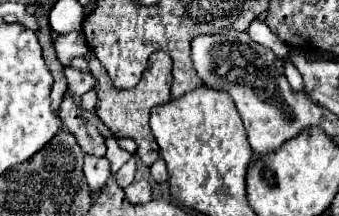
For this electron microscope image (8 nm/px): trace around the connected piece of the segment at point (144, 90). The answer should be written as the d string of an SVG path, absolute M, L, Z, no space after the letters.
M163 50L153 52L141 82L133 90L117 90L113 86L111 78L109 78L109 74L105 72L105 68L101 64L97 64L97 56L93 52L87 52L85 60L89 64L91 74L97 80L97 98L99 98L99 102L97 102L95 110L99 114L99 118L115 134L115 138L123 138L123 136L133 138L139 146L137 152L139 152L141 162L151 166L159 158L159 146L157 146L157 142L155 142L155 138L151 136L151 130L149 130L149 110L157 104L165 104L165 102L171 100L171 82L173 82L171 66L173 66L173 62L171 62L169 54L163 52Z

